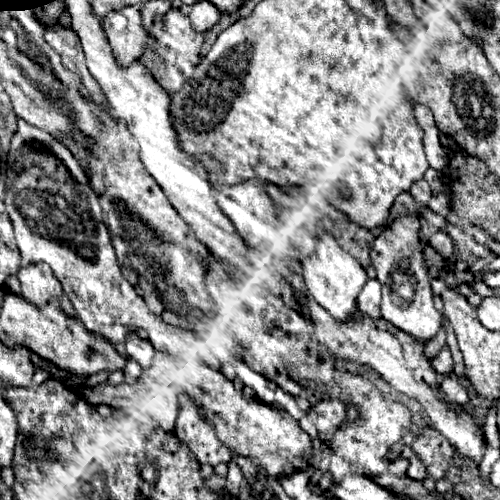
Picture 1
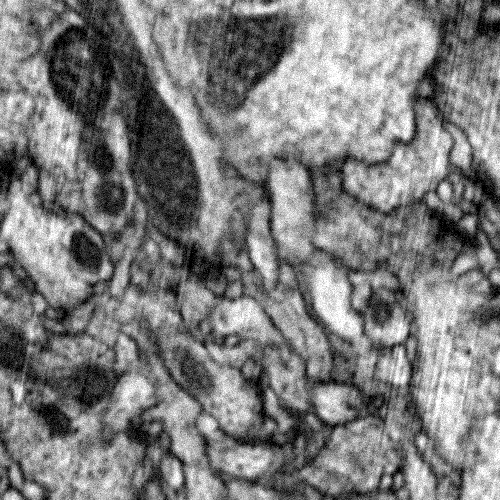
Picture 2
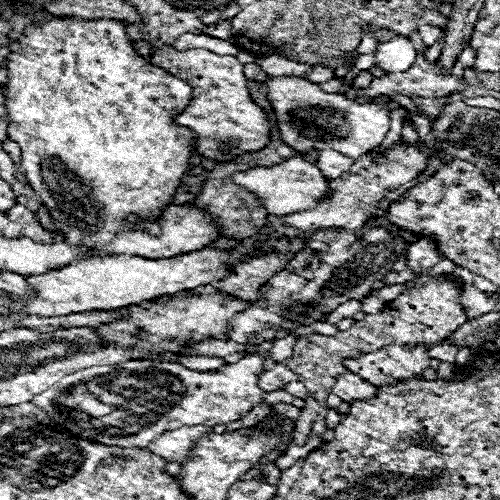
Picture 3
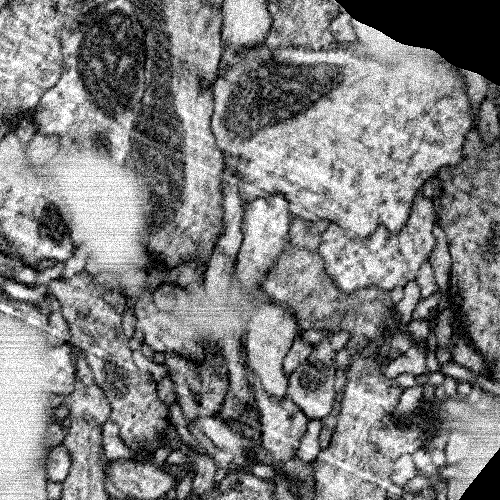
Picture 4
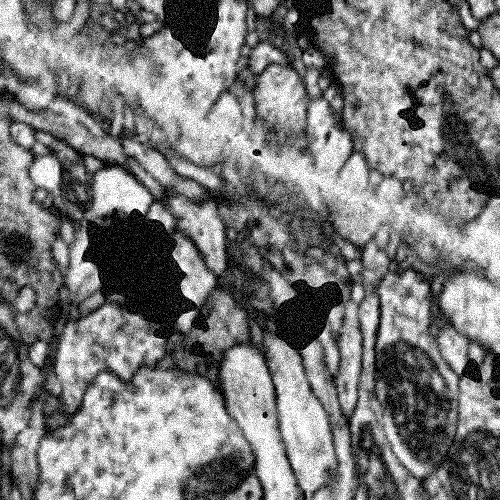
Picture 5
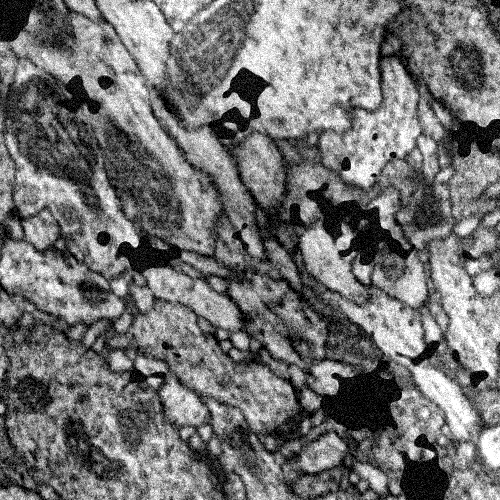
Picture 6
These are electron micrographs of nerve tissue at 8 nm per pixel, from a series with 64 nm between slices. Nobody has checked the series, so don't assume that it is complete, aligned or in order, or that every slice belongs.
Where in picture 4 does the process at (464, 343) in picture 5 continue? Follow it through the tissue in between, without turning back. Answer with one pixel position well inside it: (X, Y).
(42, 149)

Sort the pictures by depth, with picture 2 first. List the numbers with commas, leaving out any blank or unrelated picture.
2, 4, 6, 1, 3, 5

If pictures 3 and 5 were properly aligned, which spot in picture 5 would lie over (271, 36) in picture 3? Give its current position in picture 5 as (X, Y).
(37, 295)

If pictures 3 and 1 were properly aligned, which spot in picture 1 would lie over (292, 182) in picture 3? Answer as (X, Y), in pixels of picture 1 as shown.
(334, 266)

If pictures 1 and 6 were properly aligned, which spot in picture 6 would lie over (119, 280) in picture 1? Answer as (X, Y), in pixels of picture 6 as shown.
(121, 222)

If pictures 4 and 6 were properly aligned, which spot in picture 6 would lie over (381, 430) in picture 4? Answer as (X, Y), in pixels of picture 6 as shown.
(478, 275)

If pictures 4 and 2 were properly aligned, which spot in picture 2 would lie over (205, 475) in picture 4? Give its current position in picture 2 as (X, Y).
(314, 435)

